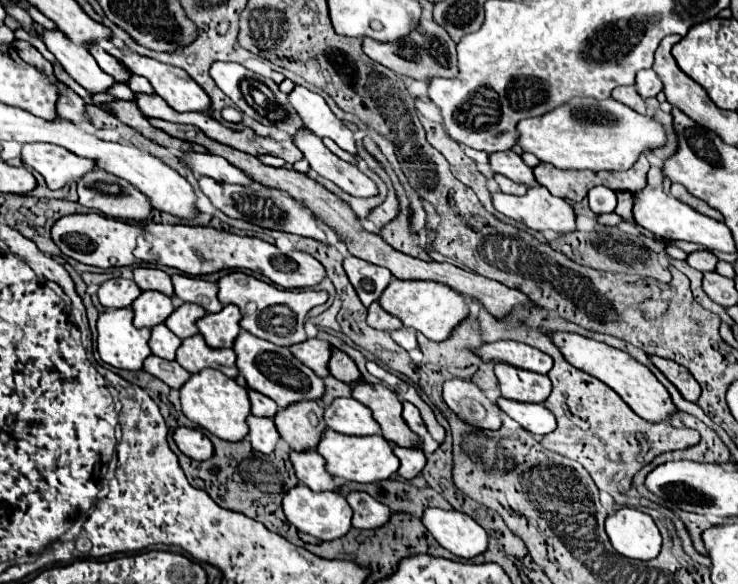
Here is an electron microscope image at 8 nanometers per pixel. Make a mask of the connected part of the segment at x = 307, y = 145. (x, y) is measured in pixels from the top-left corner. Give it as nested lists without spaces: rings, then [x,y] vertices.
[[[309,129],[299,131],[299,137],[295,135],[293,141],[303,151],[305,159],[309,161],[315,173],[333,181],[345,193],[353,197],[373,197],[379,193],[377,185],[367,175],[363,175],[355,165],[341,161],[337,155],[333,155],[321,143],[321,139],[315,133],[311,133]]]

